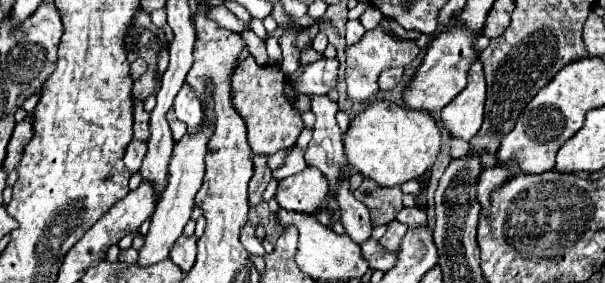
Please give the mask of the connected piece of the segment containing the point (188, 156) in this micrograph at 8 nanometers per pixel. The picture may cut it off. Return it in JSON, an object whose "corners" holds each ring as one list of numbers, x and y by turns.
{"corners":[[202,124,200,130,196,134,192,134,192,138,188,138,188,134,186,134,178,144,174,144,174,154,172,154,172,160,170,160,170,184,156,202,156,210,154,210,152,222,150,222,150,232,146,236,144,246,138,252,140,254,138,256,140,266,150,266,150,264,166,260,172,244,176,242,178,236,182,236,184,226,188,224,190,214,192,214,194,196,202,186,204,154,206,154,206,144,208,144,210,134,212,134,212,126]]}

